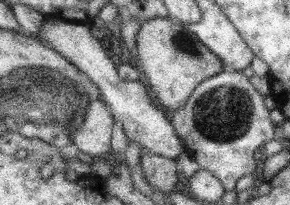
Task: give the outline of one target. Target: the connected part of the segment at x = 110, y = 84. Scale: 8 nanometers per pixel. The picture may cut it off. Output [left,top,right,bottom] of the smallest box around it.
[36,19,187,160]

